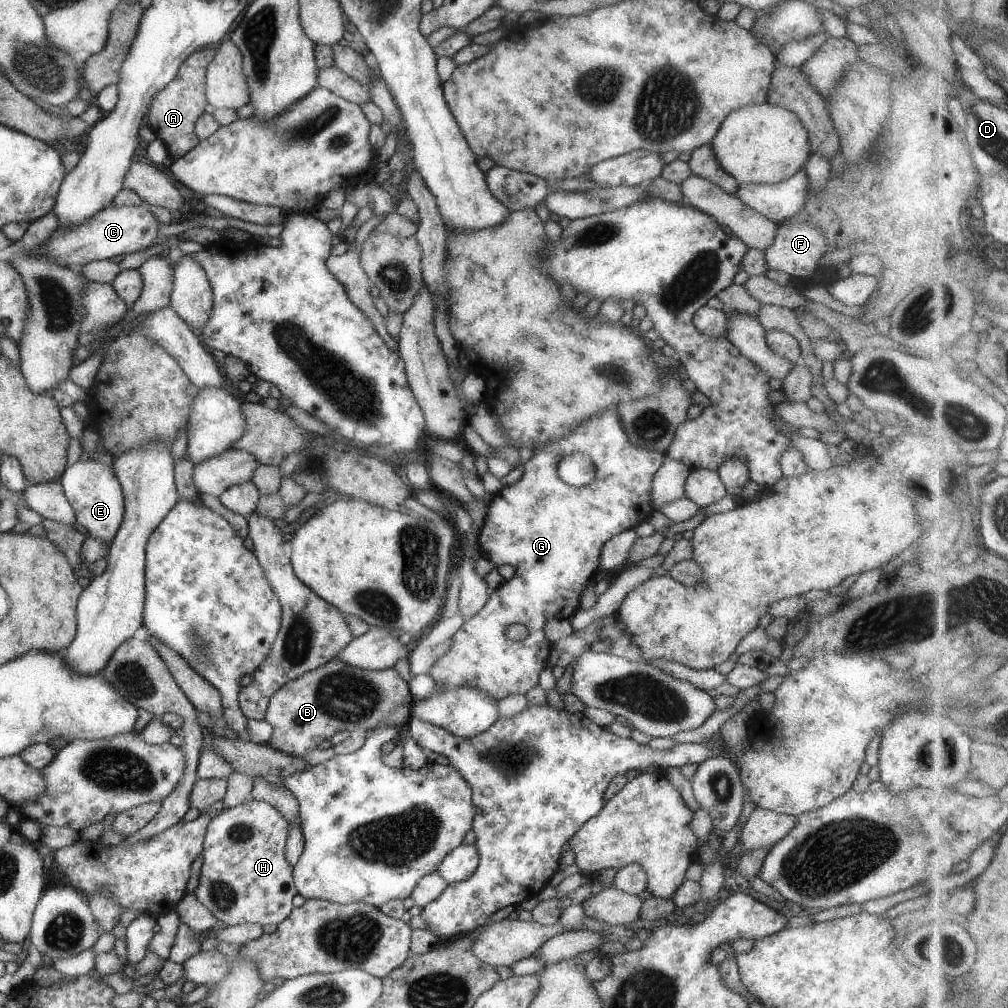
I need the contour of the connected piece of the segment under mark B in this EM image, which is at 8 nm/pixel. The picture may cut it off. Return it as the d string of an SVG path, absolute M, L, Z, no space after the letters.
M332 659L287 682L270 697L265 719L274 726L274 732L268 745L289 755L302 756L306 750L330 740L336 732L368 733L376 729L378 722L382 722L398 704L411 704L412 701L408 683L394 667L372 671Z

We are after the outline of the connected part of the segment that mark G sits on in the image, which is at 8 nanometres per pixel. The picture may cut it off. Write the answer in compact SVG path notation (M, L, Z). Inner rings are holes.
M612 406L582 422L582 426L574 428L566 438L534 448L533 453L532 458L523 464L524 474L520 480L511 486L503 486L498 494L493 494L487 505L484 526L478 533L478 551L481 556L496 566L511 564L516 568L515 575L492 592L488 602L474 618L464 622L453 636L450 650L430 667L427 673L436 682L436 693L448 692L460 686L472 686L482 690L482 694L500 700L509 694L525 695L538 685L540 673L549 665L550 657L550 651L540 652L540 648L546 646L552 650L552 644L546 642L546 622L554 618L570 619L579 610L582 592L600 568L604 543L615 534L642 524L655 510L650 498L652 481L654 473L658 472L667 457L663 453L630 444L617 409ZM580 450L586 452L595 464L594 480L585 488L568 485L558 476L560 460ZM509 624L524 624L528 636L518 642L511 640L506 636L506 626Z

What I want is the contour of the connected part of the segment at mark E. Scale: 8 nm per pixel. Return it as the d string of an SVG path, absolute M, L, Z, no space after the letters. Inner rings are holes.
M88 459L86 462L77 461L72 466L68 466L61 476L66 498L74 508L78 524L86 528L87 535L108 544L112 544L125 513L122 485L113 472L110 466Z

